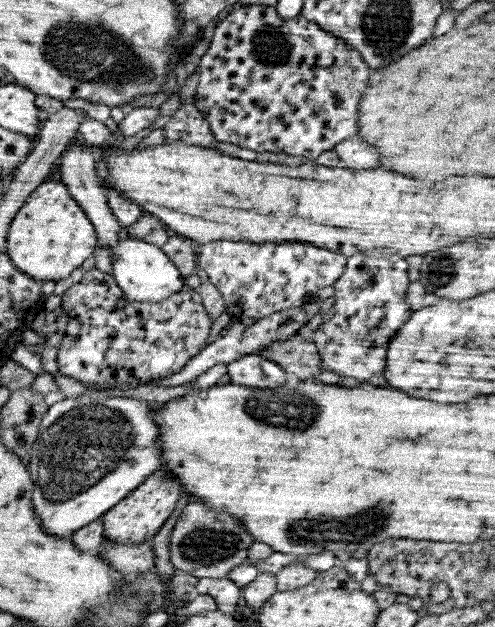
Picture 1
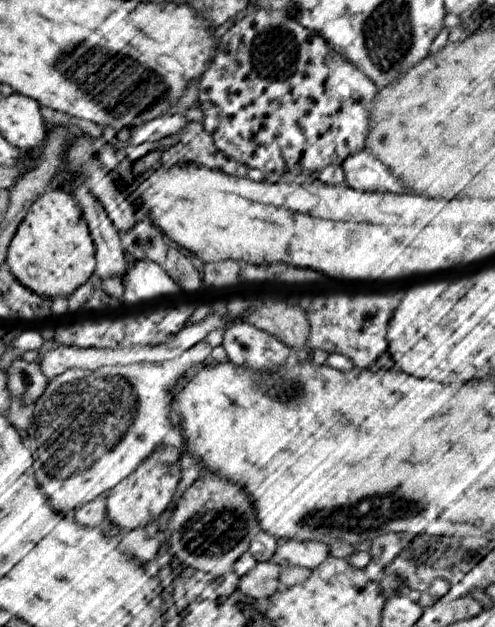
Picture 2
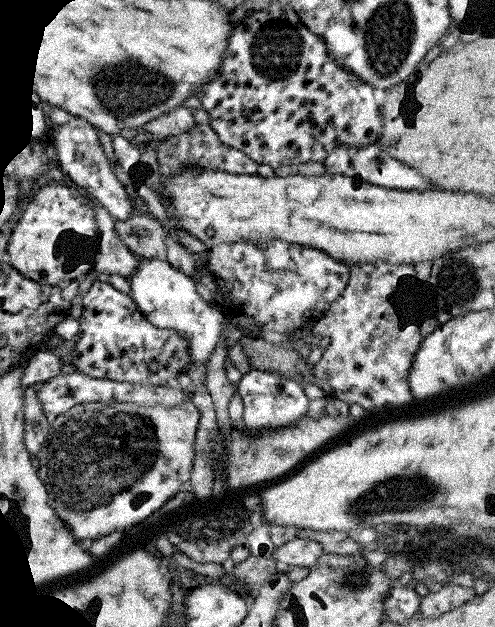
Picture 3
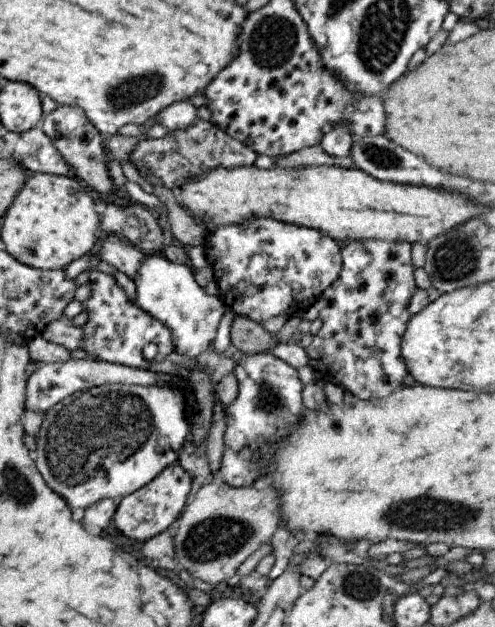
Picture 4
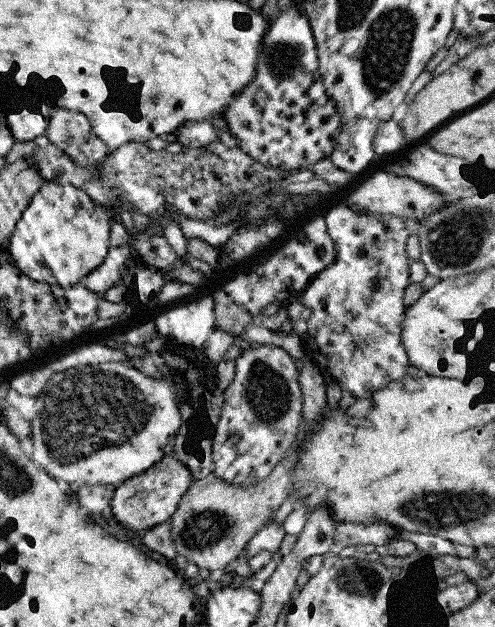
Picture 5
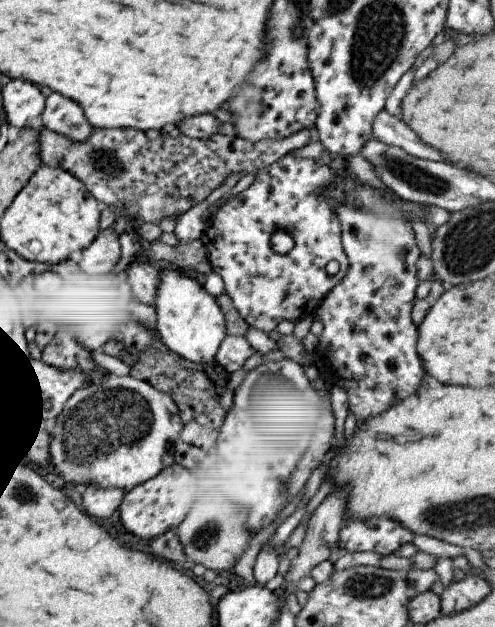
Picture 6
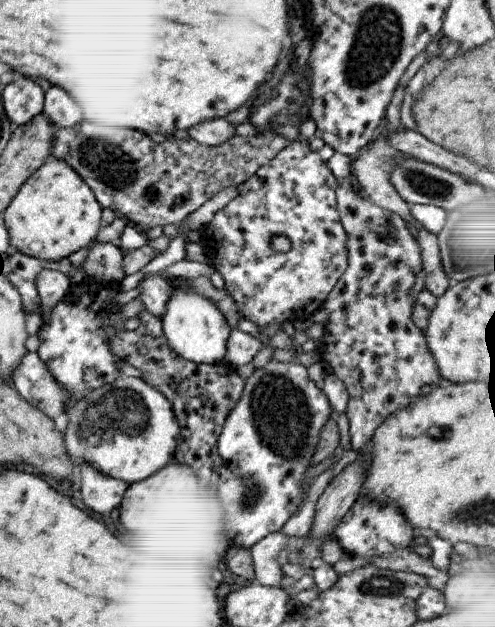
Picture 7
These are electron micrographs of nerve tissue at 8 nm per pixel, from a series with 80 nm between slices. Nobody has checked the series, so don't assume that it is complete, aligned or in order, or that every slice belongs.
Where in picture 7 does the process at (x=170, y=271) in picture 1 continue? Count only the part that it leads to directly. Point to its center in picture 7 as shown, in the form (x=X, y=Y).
(x=194, y=329)

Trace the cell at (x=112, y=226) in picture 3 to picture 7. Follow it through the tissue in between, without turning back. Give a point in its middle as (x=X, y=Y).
(x=155, y=290)

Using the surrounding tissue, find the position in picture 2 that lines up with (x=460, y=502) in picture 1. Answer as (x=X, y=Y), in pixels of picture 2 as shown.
(x=459, y=494)

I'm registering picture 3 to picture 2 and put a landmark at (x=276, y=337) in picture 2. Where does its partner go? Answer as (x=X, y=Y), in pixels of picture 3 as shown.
(x=289, y=384)

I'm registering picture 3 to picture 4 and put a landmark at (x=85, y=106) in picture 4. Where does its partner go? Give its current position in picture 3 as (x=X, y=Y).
(x=88, y=113)

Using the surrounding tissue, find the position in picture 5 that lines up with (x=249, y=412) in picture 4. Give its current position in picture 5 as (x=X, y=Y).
(x=243, y=403)

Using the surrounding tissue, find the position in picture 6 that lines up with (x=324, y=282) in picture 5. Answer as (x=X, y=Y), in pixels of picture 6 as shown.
(x=334, y=298)

